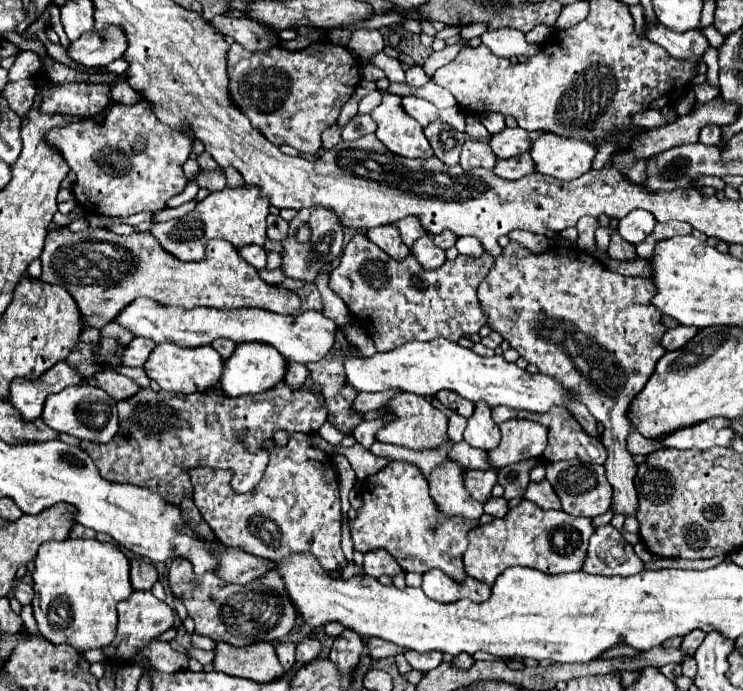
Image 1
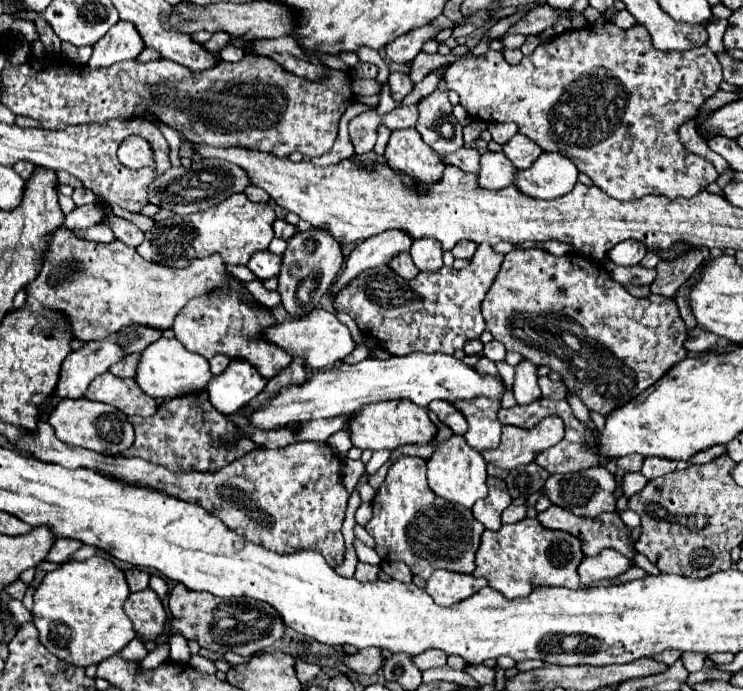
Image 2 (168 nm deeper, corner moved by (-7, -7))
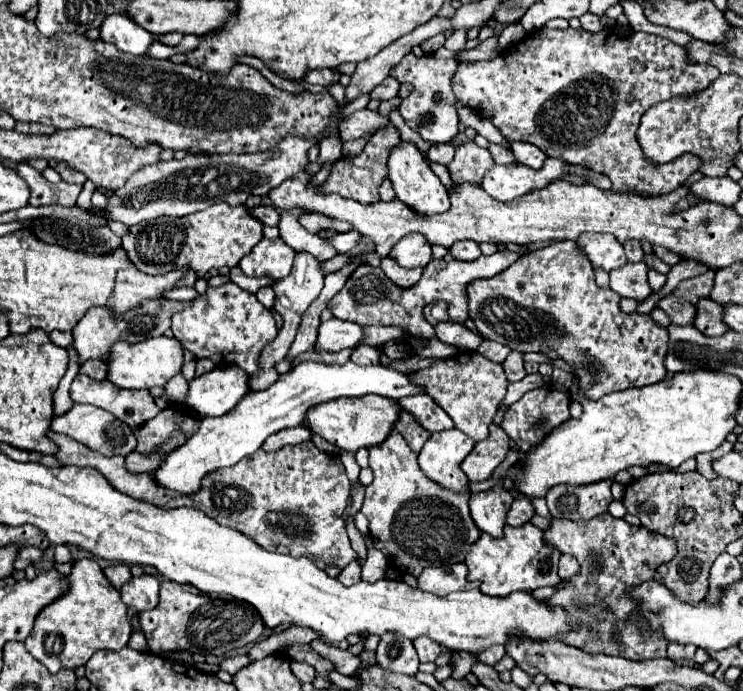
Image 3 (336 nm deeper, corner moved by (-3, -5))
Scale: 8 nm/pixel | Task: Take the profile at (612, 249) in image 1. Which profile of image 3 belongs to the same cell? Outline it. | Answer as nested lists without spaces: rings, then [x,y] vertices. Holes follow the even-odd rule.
[[[627,263],[625,267],[613,269],[609,273],[609,287],[621,297],[631,297],[643,301],[651,295],[651,287],[647,283],[647,265],[645,263]]]

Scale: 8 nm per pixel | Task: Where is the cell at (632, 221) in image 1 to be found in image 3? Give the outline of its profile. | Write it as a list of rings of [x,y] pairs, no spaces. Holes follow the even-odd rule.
[[[583,233],[577,245],[585,251],[593,267],[601,267],[605,271],[619,269],[627,263],[623,245],[611,237],[611,233]]]

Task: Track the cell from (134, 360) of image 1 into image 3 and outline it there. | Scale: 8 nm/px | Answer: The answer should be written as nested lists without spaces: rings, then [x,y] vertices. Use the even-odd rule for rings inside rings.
[[[87,361],[87,363],[81,365],[79,371],[87,373],[89,377],[93,377],[97,381],[103,381],[107,377],[107,373],[109,373],[109,365],[105,361]]]

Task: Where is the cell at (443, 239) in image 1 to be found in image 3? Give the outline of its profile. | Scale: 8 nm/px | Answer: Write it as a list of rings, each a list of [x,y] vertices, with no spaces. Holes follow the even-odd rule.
[[[457,241],[455,245],[449,247],[449,253],[461,261],[473,261],[481,255],[481,249],[475,241]]]

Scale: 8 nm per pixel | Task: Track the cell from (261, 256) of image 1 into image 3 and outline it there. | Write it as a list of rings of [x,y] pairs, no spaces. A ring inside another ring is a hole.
[[[281,239],[259,241],[249,255],[239,261],[239,267],[249,277],[271,277],[283,279],[293,267],[295,251]]]

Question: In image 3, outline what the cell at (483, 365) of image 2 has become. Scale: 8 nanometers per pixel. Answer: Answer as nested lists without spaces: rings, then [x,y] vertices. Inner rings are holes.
[[[463,351],[427,369],[411,373],[411,379],[425,387],[427,395],[431,395],[445,409],[459,431],[469,435],[473,441],[483,441],[489,437],[489,425],[493,423],[507,389],[507,379],[499,363],[489,361],[477,351]]]

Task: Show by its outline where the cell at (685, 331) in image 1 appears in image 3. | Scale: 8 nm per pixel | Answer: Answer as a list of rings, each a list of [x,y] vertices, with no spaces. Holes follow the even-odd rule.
[[[703,297],[697,301],[697,319],[695,327],[707,335],[707,337],[717,337],[727,331],[727,325],[723,323],[723,309],[719,303],[711,301],[709,297]]]

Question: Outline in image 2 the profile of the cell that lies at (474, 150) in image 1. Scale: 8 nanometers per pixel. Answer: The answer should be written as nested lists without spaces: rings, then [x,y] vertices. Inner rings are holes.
[[[461,147],[449,155],[443,157],[445,165],[455,165],[461,171],[467,173],[475,173],[479,169],[479,151],[477,149],[469,149],[469,147]]]

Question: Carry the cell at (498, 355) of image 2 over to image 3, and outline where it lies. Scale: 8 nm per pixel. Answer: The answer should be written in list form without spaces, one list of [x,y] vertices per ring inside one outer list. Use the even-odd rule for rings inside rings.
[[[483,339],[483,343],[477,347],[477,353],[495,361],[495,363],[503,363],[505,357],[511,353],[511,349],[507,349],[507,345],[501,345],[497,341],[491,339]]]

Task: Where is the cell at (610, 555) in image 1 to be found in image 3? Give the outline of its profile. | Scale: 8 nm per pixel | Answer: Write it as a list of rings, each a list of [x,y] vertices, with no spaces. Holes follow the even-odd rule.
[[[563,555],[559,561],[559,577],[561,579],[571,579],[579,573],[579,563],[575,557],[571,555]]]

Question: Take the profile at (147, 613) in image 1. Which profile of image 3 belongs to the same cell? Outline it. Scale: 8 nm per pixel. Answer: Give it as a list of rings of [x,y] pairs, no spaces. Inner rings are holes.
[[[151,575],[133,577],[129,583],[121,587],[121,601],[137,611],[153,609],[157,605],[157,597],[159,597],[159,581]]]

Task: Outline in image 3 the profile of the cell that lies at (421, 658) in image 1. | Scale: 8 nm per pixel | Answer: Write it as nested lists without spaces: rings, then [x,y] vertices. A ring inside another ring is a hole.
[[[419,637],[419,639],[415,639],[413,645],[415,645],[417,653],[419,653],[419,661],[421,661],[421,663],[435,661],[435,659],[439,657],[439,653],[443,651],[439,643],[435,643],[435,641],[427,639],[427,637]]]

